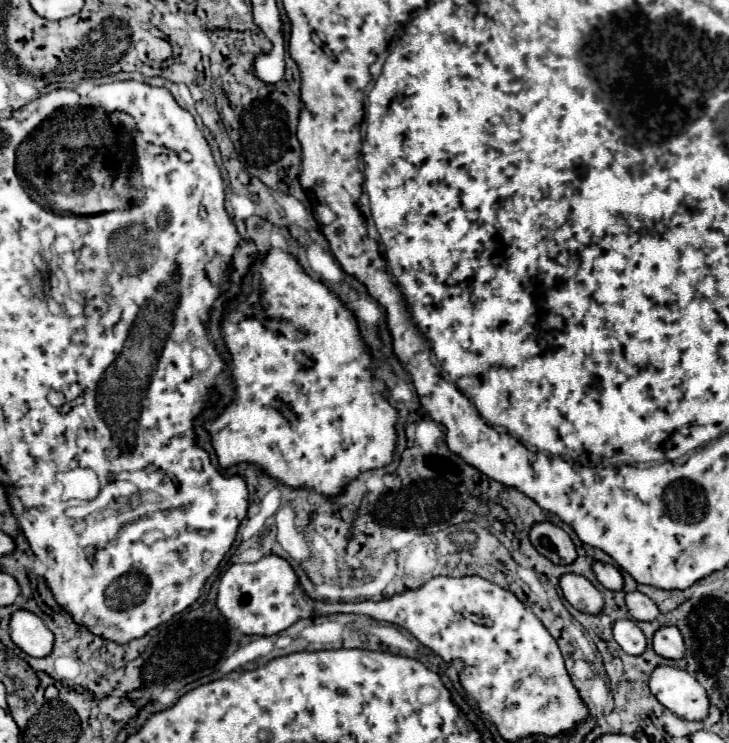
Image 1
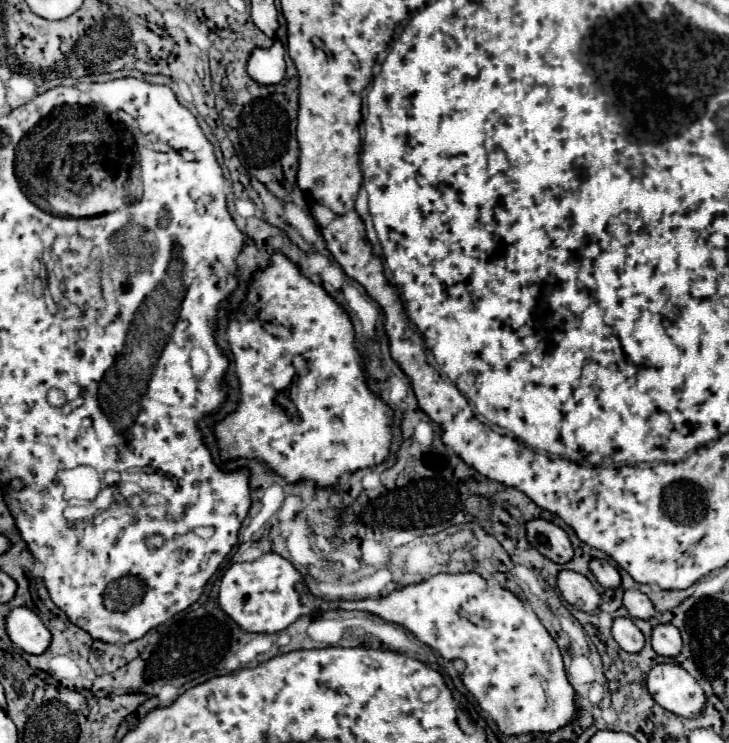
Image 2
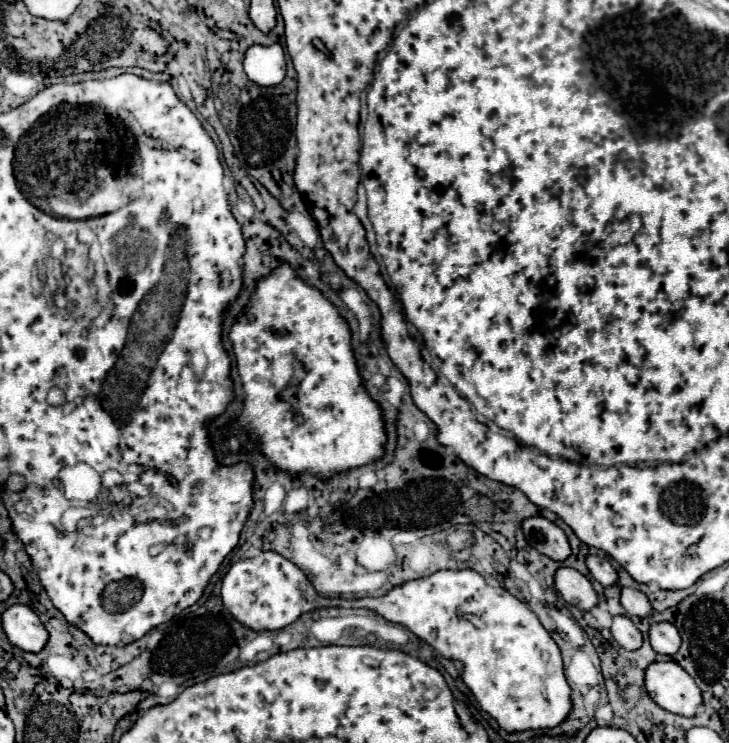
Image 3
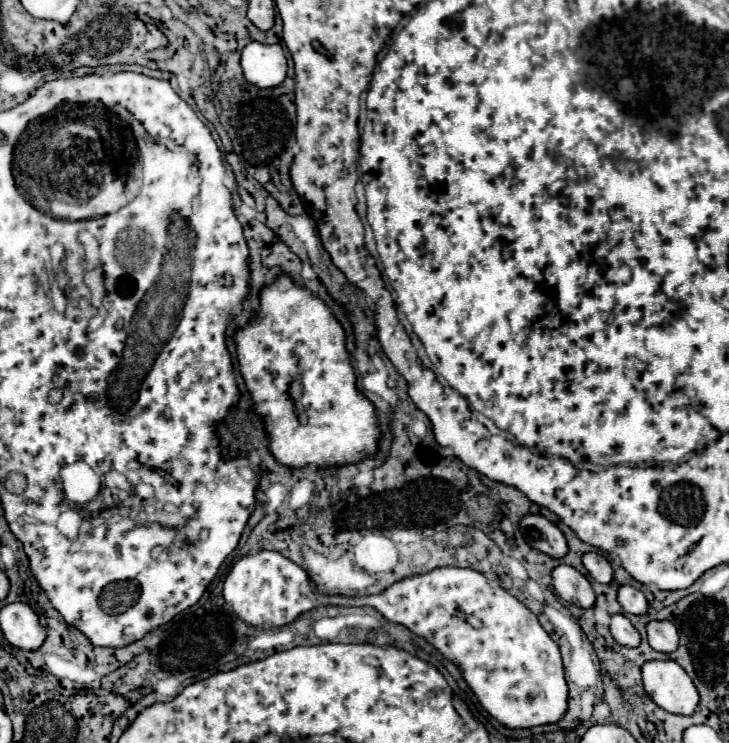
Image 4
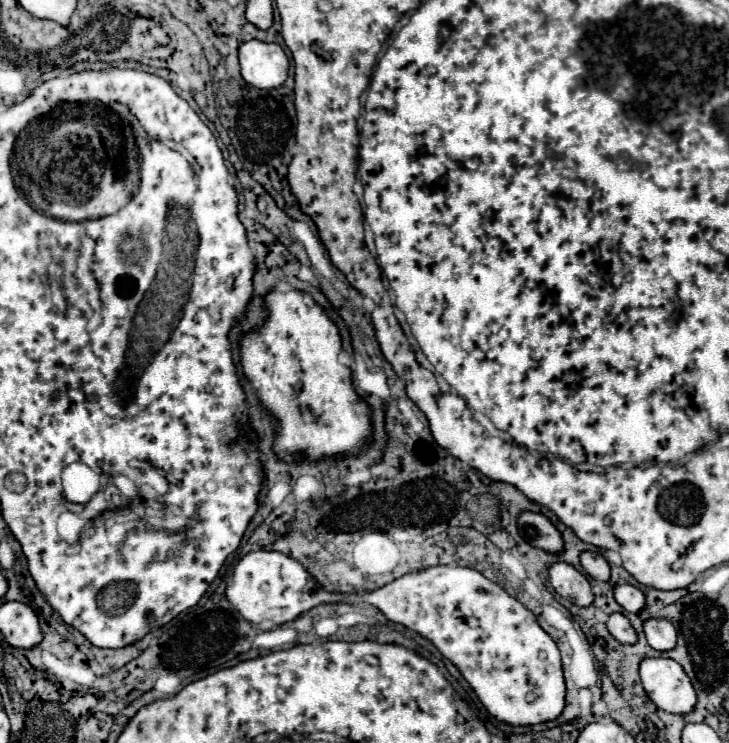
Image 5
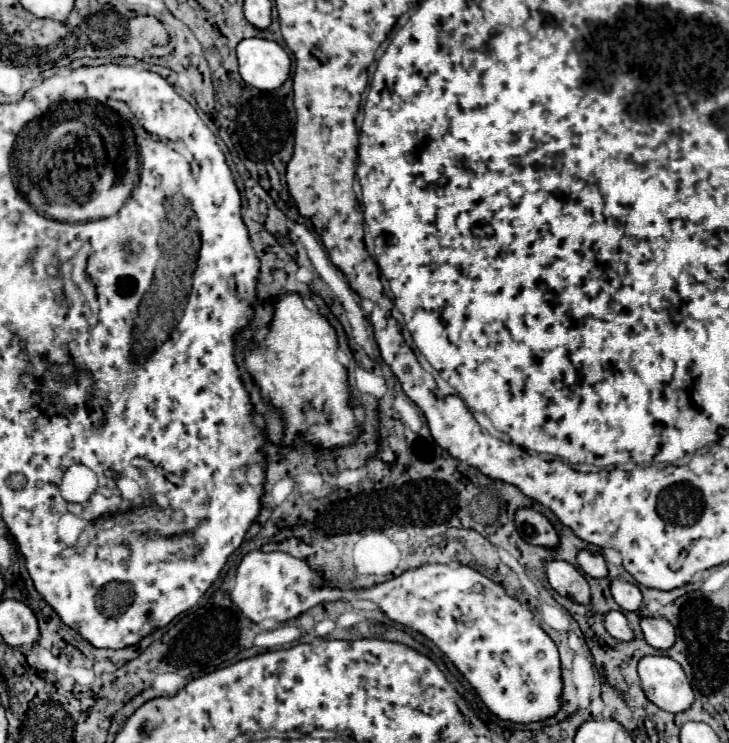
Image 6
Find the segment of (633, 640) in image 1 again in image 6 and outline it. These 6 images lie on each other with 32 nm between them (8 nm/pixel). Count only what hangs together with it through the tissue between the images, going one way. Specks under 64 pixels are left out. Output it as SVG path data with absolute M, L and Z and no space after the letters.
M608 612L604 624L606 624L608 634L614 636L616 640L620 640L620 642L630 642L630 640L634 640L634 632L632 632L632 628L628 626L628 620L626 620L626 616L624 616L622 612Z

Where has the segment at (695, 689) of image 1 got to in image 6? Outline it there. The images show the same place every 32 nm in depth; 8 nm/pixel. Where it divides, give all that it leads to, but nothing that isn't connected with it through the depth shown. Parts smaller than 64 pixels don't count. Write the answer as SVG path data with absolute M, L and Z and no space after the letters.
M646 656L638 664L642 688L650 702L666 712L684 712L694 704L694 692L682 666L668 656Z

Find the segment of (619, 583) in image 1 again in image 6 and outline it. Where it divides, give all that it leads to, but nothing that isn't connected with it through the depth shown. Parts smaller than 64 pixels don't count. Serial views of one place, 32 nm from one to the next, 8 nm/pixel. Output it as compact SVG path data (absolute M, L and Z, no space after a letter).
M582 550L578 554L578 566L592 578L606 578L608 576L608 566L602 554L592 554L588 550Z

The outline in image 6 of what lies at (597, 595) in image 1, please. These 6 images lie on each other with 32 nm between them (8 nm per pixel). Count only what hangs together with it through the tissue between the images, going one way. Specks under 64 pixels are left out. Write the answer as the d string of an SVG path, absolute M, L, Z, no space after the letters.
M552 560L546 564L546 574L550 586L564 598L570 598L578 604L588 604L592 600L590 586L586 578L568 562Z

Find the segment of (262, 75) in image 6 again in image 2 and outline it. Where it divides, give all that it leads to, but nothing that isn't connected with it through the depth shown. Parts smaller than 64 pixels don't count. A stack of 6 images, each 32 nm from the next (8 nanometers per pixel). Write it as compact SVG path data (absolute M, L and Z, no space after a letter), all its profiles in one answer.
M274 36L274 43L269 49L253 50L246 70L260 84L278 84L285 77L285 48Z

